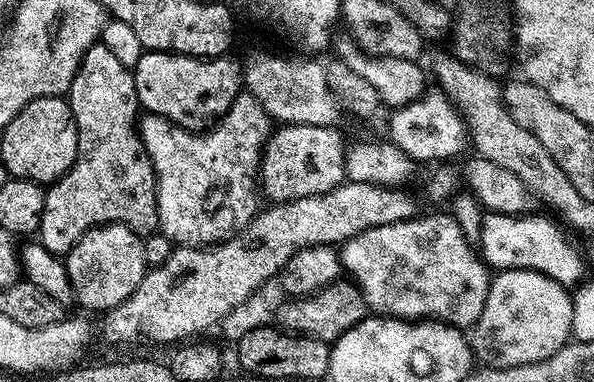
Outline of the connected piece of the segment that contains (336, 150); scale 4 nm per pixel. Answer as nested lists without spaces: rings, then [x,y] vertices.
[[[291,123],[281,125],[270,134],[269,140],[261,152],[261,166],[259,168],[259,191],[262,196],[269,198],[270,204],[286,203],[299,197],[322,195],[339,184],[346,182],[345,178],[345,153],[347,142],[337,132],[336,126],[320,127],[306,123]]]

